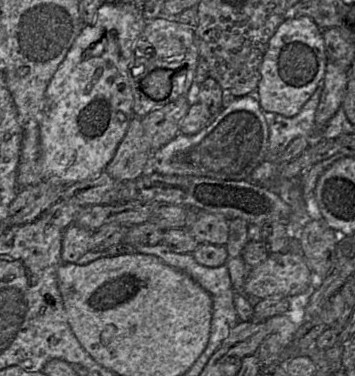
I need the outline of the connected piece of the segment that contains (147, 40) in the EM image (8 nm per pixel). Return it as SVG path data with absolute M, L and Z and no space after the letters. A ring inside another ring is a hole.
M160 17L149 20L135 43L135 62L132 68L132 93L134 96L133 112L140 118L180 97L186 97L195 78L199 52L196 46L194 29L179 21L169 21ZM157 68L175 71L172 78L172 90L163 100L153 100L141 89L142 79Z

